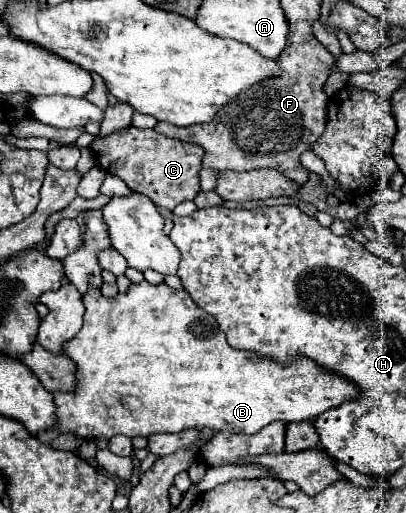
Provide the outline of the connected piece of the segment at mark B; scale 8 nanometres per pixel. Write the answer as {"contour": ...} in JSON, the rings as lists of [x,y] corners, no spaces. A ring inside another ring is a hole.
{"contour":[[[147,281],[141,283],[131,283],[127,293],[117,293],[115,297],[107,299],[101,295],[101,291],[97,287],[87,287],[85,295],[83,295],[83,303],[85,303],[85,317],[83,317],[83,327],[81,331],[75,335],[75,339],[69,339],[63,347],[63,355],[69,357],[75,365],[77,365],[77,373],[75,373],[75,383],[77,387],[71,393],[53,393],[53,401],[57,405],[57,423],[49,429],[49,431],[41,431],[37,435],[37,439],[41,443],[49,443],[53,439],[57,439],[57,435],[63,433],[73,433],[79,439],[85,441],[97,441],[97,439],[111,439],[115,435],[127,435],[127,437],[149,437],[153,433],[179,433],[185,429],[203,429],[209,427],[215,433],[219,431],[231,431],[231,433],[257,433],[259,429],[263,429],[265,425],[273,423],[273,421],[283,421],[283,423],[293,423],[293,421],[313,421],[317,415],[321,415],[323,411],[341,405],[347,399],[357,397],[357,389],[351,383],[345,383],[345,379],[339,379],[337,375],[331,375],[329,371],[321,371],[319,367],[315,367],[315,363],[311,359],[293,359],[293,363],[281,367],[279,363],[273,363],[269,359],[261,359],[257,355],[253,355],[251,351],[237,351],[233,349],[227,339],[225,333],[221,333],[221,329],[217,327],[217,321],[207,315],[207,311],[203,311],[185,291],[177,291],[171,289],[167,283],[161,285],[151,285]]]}

